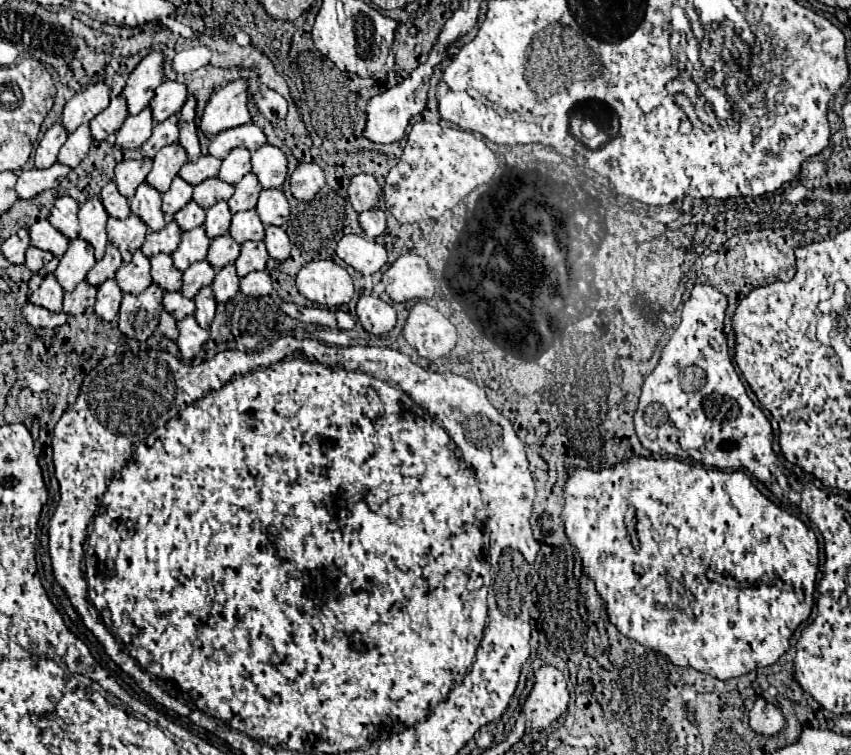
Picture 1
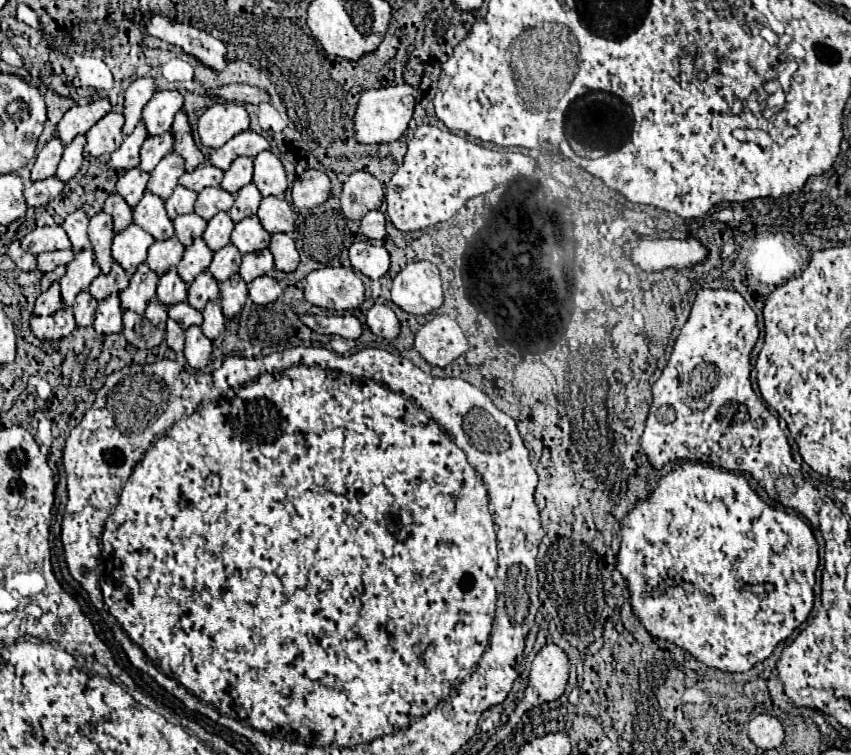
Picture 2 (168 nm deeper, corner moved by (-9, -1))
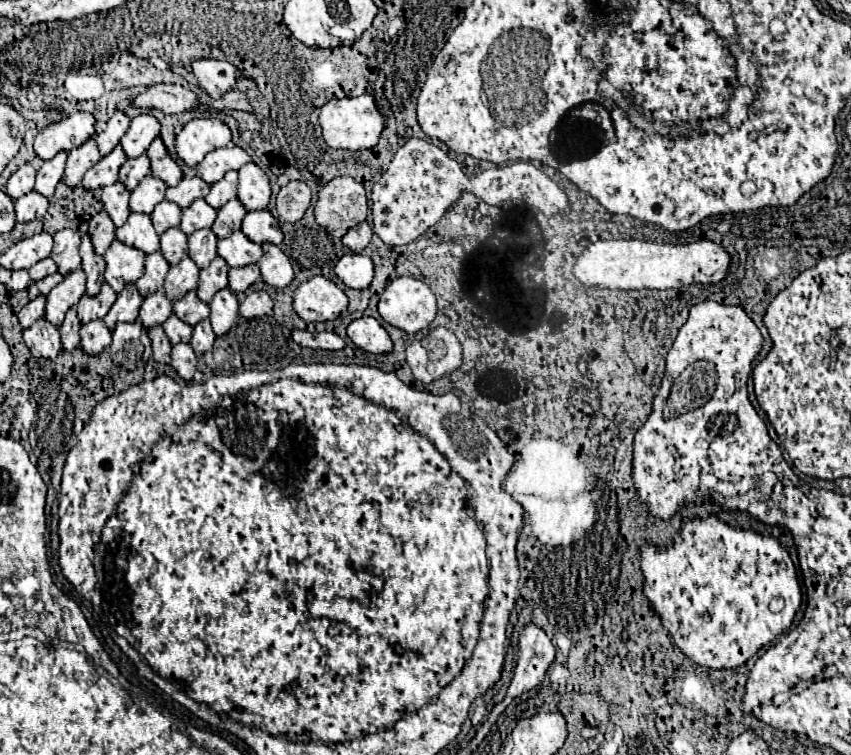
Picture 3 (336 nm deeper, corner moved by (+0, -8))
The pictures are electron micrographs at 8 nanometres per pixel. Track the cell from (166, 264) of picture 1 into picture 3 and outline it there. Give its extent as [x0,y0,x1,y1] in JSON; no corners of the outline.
[139,291,173,329]

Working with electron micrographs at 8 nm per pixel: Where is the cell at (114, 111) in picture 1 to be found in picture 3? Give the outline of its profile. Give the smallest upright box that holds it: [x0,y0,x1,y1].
[65,137,101,187]

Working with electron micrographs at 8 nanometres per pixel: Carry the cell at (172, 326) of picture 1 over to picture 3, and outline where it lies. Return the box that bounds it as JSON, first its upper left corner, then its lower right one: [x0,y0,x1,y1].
[149,325,171,363]

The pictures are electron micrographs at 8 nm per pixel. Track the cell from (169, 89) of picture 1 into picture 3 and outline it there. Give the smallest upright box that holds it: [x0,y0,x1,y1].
[121,115,161,157]

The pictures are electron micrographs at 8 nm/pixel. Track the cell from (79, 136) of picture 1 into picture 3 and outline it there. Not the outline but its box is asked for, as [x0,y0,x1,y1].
[35,151,67,197]

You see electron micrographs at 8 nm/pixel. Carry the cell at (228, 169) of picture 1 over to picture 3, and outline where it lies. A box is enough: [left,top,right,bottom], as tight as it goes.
[205,171,239,209]

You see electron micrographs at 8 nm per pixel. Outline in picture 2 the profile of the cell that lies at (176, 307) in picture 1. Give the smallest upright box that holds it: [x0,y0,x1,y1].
[168,302,202,328]

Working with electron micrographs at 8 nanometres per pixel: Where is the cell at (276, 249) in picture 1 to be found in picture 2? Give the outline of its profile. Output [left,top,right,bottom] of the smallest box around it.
[270,234,298,272]

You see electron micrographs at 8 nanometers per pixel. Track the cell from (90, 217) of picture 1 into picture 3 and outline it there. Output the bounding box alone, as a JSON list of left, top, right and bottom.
[79,233,105,295]

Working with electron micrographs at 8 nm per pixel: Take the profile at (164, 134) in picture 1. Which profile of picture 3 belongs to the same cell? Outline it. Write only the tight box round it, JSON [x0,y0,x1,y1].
[119,153,151,191]

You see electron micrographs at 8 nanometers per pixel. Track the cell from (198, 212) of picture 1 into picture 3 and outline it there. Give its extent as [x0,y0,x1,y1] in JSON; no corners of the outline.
[161,227,187,265]

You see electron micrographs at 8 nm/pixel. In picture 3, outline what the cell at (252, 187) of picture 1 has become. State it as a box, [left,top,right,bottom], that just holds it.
[213,199,245,239]

